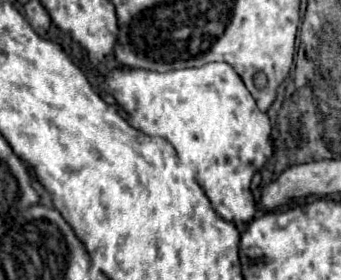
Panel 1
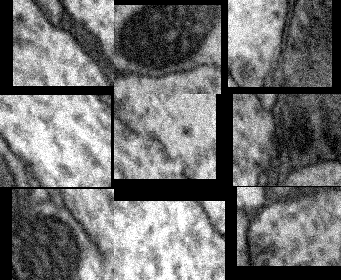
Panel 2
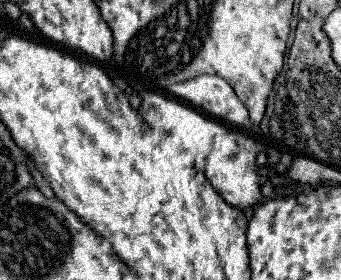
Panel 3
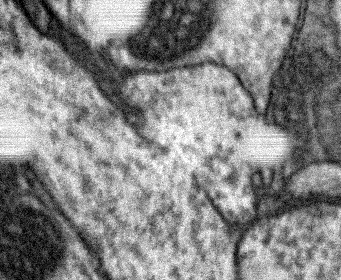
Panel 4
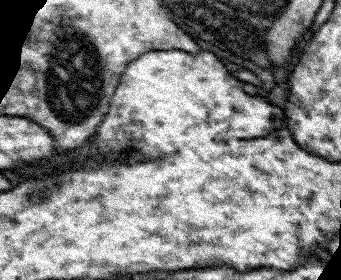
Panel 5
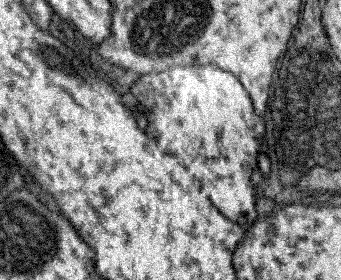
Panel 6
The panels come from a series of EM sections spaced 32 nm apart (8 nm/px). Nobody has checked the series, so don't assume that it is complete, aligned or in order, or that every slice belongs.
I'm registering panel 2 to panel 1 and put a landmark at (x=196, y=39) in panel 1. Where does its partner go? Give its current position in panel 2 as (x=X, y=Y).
(x=183, y=39)

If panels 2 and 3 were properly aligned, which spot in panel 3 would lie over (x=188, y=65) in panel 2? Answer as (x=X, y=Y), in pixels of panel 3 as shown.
(x=189, y=75)

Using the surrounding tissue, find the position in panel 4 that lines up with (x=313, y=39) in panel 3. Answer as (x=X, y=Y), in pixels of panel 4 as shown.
(x=322, y=22)

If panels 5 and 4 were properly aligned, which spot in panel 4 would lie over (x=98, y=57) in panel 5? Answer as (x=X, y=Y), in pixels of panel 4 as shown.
(x=201, y=34)

